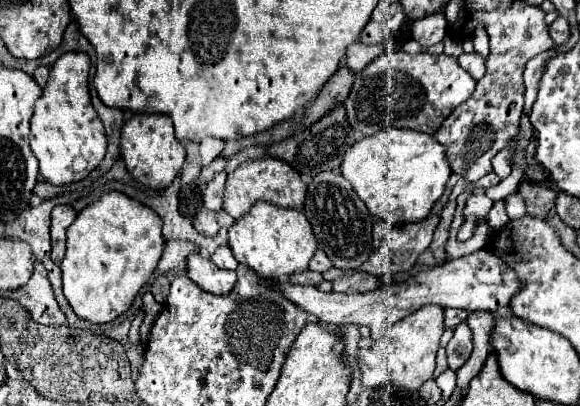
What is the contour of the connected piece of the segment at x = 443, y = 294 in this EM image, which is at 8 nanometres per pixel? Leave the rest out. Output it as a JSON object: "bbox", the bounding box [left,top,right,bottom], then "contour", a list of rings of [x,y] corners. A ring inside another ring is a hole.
{"bbox":[273,248,519,338],"contour":[[[481,248],[473,254],[467,254],[457,260],[449,260],[437,268],[413,274],[405,282],[399,284],[383,284],[381,288],[367,292],[367,294],[327,294],[313,286],[295,286],[289,280],[277,280],[273,282],[273,288],[281,292],[283,298],[291,300],[305,312],[313,314],[321,322],[331,322],[337,326],[343,324],[365,324],[371,328],[373,338],[381,336],[389,326],[399,322],[401,318],[409,316],[411,312],[419,310],[427,304],[437,304],[443,308],[463,308],[467,312],[497,312],[499,308],[509,304],[509,298],[519,290],[517,278],[513,278],[513,272],[501,264],[501,260],[495,254],[489,254],[489,250]]]}

